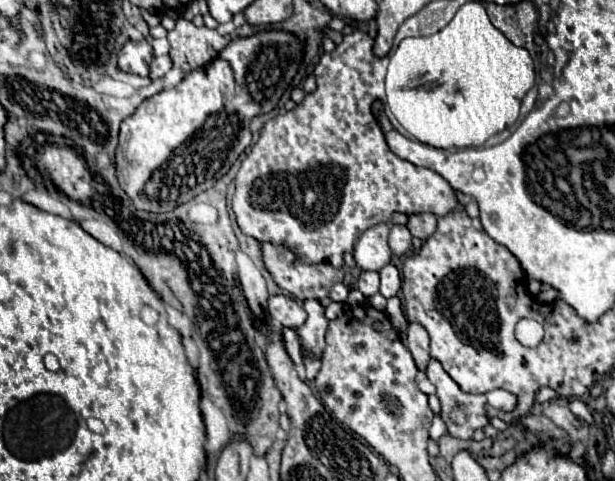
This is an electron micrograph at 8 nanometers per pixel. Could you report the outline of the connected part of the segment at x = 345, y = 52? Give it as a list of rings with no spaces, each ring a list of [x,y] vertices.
[[[354,30],[352,34],[344,36],[342,44],[336,46],[334,52],[321,55],[314,68],[318,82],[316,92],[308,94],[302,104],[284,116],[270,118],[264,124],[258,142],[242,160],[236,176],[232,210],[244,234],[256,238],[258,242],[288,246],[306,264],[328,262],[340,268],[344,264],[342,254],[352,250],[354,240],[374,224],[392,218],[392,214],[402,212],[406,216],[412,216],[430,212],[442,218],[458,208],[456,192],[442,176],[394,156],[388,148],[386,136],[380,132],[380,124],[372,114],[372,104],[376,100],[382,100],[390,124],[402,134],[406,134],[406,130],[396,122],[394,114],[386,106],[386,66],[388,58],[374,56],[372,40],[362,30]]]

